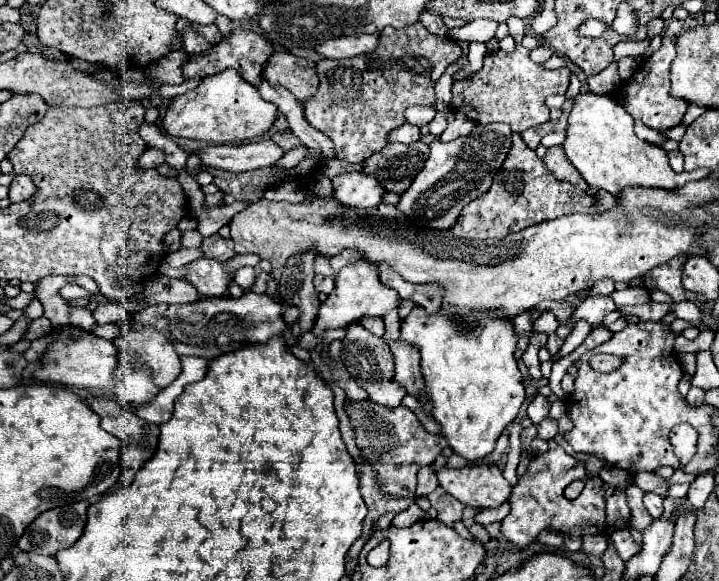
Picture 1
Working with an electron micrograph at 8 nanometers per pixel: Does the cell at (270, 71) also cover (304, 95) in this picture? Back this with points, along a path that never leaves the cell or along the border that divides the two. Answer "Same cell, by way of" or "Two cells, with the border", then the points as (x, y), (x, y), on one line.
Same cell, by way of (290, 76)

